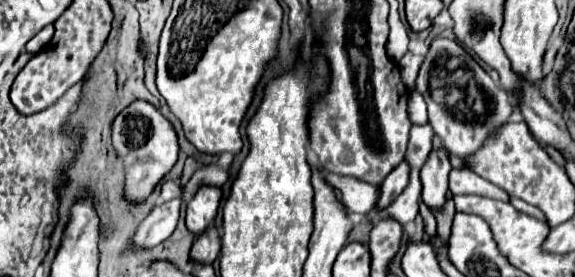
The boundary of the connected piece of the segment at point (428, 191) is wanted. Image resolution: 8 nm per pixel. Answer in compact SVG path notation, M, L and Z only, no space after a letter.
M447 150L431 152L425 166L421 168L421 184L423 184L423 202L427 208L441 210L447 202L447 176L451 164L447 160Z

